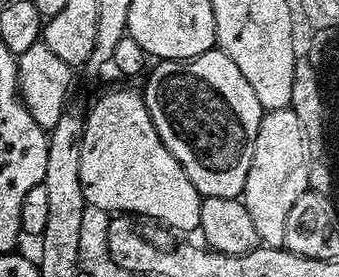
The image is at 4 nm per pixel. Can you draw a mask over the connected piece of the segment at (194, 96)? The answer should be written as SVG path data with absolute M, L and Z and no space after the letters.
M219 48L210 49L197 58L183 62L160 60L155 65L153 70L151 67L147 71L148 83L142 89L142 97L162 144L166 144L178 164L182 164L186 176L190 176L194 188L201 196L240 198L250 164L254 160L254 140L258 136L262 117L262 107L258 96L254 96L254 88L250 88L250 80L242 76L238 64L234 64L234 60L230 60L230 56L226 56Z

